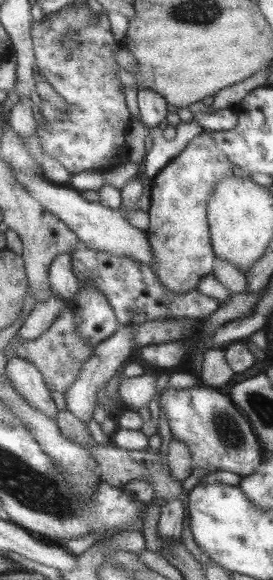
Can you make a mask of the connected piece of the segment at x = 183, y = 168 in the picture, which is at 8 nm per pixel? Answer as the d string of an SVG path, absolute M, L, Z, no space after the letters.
M207 132L192 138L183 150L172 158L150 182L149 250L153 256L152 272L172 294L184 294L195 289L201 276L212 271L216 256L211 248L206 212L207 199L215 183L231 177L231 162L213 142Z

